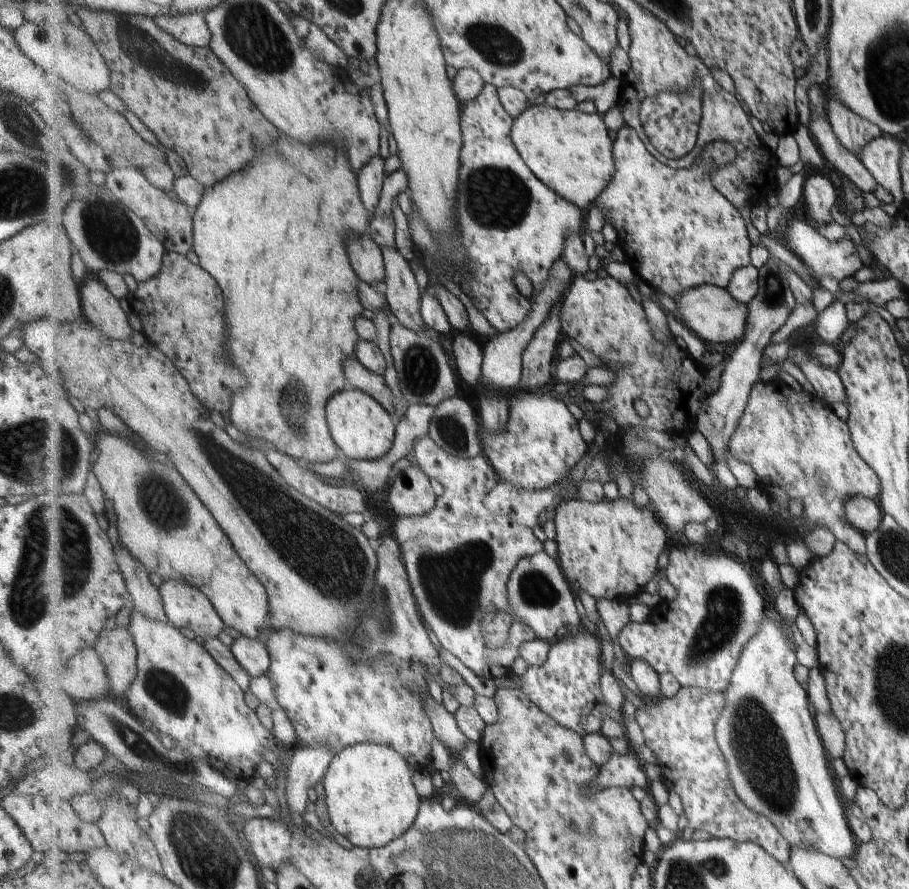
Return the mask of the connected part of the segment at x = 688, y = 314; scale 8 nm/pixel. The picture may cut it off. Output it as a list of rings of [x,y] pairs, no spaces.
[[[700,285],[679,294],[674,302],[677,304],[679,316],[683,320],[682,324],[689,328],[695,336],[698,336],[701,341],[709,340],[709,342],[729,344],[729,342],[741,340],[746,334],[749,307],[733,298],[728,288]]]

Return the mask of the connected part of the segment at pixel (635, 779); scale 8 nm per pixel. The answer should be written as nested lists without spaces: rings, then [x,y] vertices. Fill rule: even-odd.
[[[631,749],[624,755],[612,754],[612,757],[599,768],[599,774],[588,784],[583,784],[587,790],[585,797],[591,797],[594,793],[608,787],[629,787],[633,785],[649,790],[647,774],[643,770],[641,758]]]

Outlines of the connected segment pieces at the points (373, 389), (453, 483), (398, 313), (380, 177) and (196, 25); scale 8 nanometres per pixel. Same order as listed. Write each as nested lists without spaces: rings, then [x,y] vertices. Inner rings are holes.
[[[349,358],[349,360],[345,360],[345,376],[349,378],[351,387],[359,388],[371,394],[393,415],[395,411],[393,398],[395,396],[393,396],[393,392],[391,392],[391,388],[389,388],[383,375],[375,374],[365,368],[358,358]]]
[[[431,434],[415,440],[415,456],[417,463],[425,470],[429,478],[437,479],[444,487],[444,494],[440,502],[435,504],[431,514],[427,516],[401,516],[394,524],[394,537],[400,543],[404,555],[405,567],[408,571],[416,605],[419,614],[434,632],[442,648],[460,659],[464,666],[472,670],[481,678],[507,677],[512,674],[511,666],[520,656],[521,646],[529,640],[538,638],[535,630],[523,622],[511,622],[509,642],[503,648],[490,646],[483,636],[483,616],[485,612],[493,610],[505,611],[511,614],[509,604],[508,583],[512,578],[513,570],[523,558],[543,552],[543,543],[533,534],[527,525],[517,522],[515,518],[495,515],[483,506],[485,494],[489,494],[499,484],[499,474],[491,460],[486,455],[479,457],[460,458],[449,454],[431,438]]]
[[[385,246],[386,291],[389,310],[394,319],[410,330],[429,331],[421,316],[421,288],[411,272],[409,260],[396,248]]]
[[[375,157],[359,172],[359,184],[362,200],[370,212],[370,219],[375,218],[376,208],[381,200],[381,190],[385,182],[386,159]]]
[[[191,13],[176,17],[155,17],[154,21],[166,34],[185,43],[189,48],[210,46],[212,32],[203,13]]]

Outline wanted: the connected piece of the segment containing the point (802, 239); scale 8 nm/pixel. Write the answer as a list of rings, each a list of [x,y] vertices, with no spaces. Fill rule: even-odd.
[[[794,220],[789,222],[784,236],[788,250],[793,252],[803,263],[807,264],[818,277],[829,276],[829,278],[834,278],[841,282],[845,278],[857,274],[857,270],[861,270],[861,268],[866,266],[863,264],[863,260],[859,256],[859,250],[857,250],[853,240],[843,237],[836,242],[832,242],[819,234],[811,221]]]

